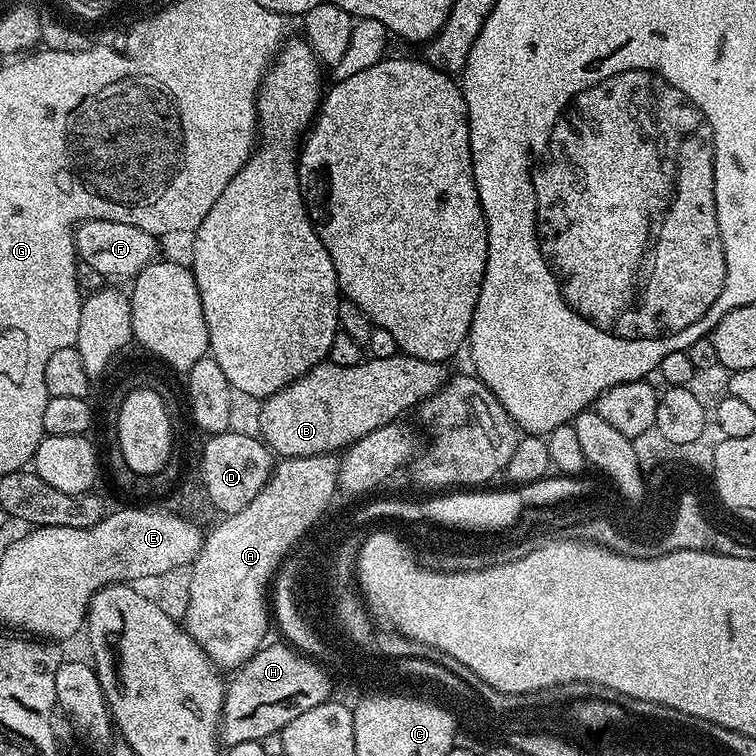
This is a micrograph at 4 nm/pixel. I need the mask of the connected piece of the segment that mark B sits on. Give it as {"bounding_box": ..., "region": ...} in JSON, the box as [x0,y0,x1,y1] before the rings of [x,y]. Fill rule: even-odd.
{"bounding_box":[260,354,450,457],"region":[[[397,354],[390,358],[364,358],[354,366],[338,366],[331,362],[316,364],[305,376],[287,384],[263,401],[260,408],[260,432],[265,444],[277,457],[322,456],[336,454],[358,438],[382,426],[399,421],[403,412],[415,409],[440,391],[450,379],[441,362],[426,362],[422,358]]]}

